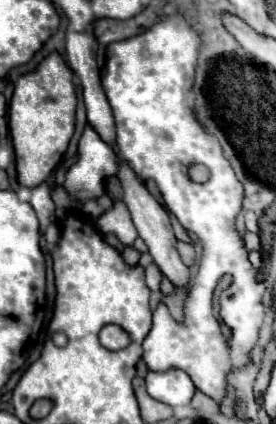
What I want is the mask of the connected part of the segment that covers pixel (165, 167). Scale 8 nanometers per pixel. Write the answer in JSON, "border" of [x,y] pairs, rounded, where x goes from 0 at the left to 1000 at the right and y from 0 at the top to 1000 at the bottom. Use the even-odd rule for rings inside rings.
{"border":[[[616,38],[529,71],[514,85],[391,108],[370,208],[420,288],[428,368],[457,373],[514,425],[551,420],[572,434],[609,500],[623,500],[667,538],[696,542],[739,580],[739,604],[717,618],[717,646],[681,675],[667,759],[638,764],[609,726],[572,717],[558,731],[551,778],[514,807],[522,854],[565,877],[594,877],[609,868],[667,873],[717,920],[797,948],[819,929],[819,877],[848,863],[891,863],[891,835],[920,807],[877,816],[877,807],[841,811],[812,797],[768,729],[775,679],[812,646],[877,656],[913,627],[899,618],[884,571],[848,542],[855,505],[877,491],[877,434],[855,425],[848,401],[804,368],[790,330],[717,292],[696,259],[717,108],[717,75],[703,75],[659,38]],[[688,387],[754,392],[761,425],[739,434],[696,429],[674,406]]]}

